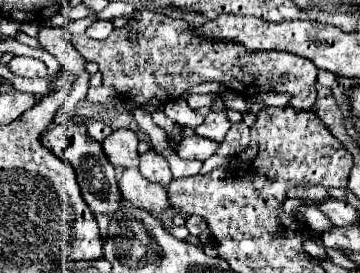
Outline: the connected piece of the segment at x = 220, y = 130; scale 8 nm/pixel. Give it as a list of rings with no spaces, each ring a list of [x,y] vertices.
[[[210,111],[204,119],[204,123],[200,127],[196,127],[196,135],[220,143],[224,139],[224,135],[228,133],[228,129],[230,129],[230,121],[226,119],[226,111],[220,111],[220,113]]]

